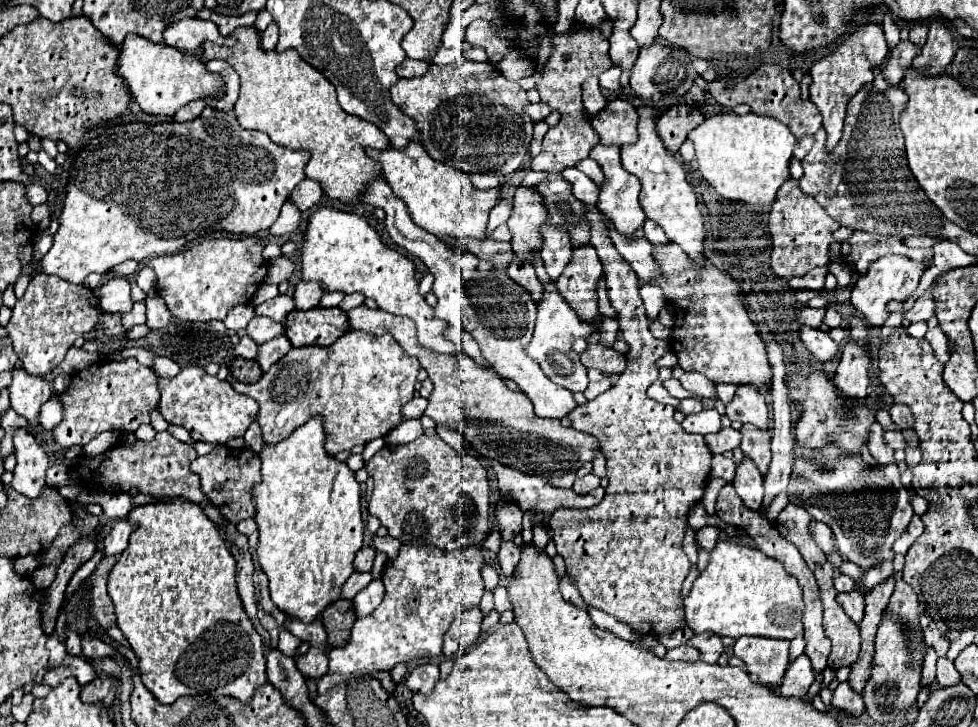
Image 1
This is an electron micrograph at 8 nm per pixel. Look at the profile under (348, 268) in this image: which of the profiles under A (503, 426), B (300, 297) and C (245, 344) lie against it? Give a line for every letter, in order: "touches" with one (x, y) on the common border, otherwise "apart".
A: touches (417, 333)
B: touches (318, 281)
C: apart

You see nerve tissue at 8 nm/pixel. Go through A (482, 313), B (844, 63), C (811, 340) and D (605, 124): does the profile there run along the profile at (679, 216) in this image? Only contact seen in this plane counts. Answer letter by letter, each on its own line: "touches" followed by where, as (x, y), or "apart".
A: apart
B: apart
C: apart
D: touches (637, 131)

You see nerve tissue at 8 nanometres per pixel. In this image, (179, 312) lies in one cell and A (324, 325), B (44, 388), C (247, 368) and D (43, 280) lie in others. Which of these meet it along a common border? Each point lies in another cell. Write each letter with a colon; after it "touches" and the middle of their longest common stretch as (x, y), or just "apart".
A: apart
B: apart
C: apart
D: apart

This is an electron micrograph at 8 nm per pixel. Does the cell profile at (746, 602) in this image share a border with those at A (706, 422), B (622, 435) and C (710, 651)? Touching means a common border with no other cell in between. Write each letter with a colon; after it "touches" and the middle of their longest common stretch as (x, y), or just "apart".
A: apart
B: touches (684, 610)
C: touches (709, 632)

